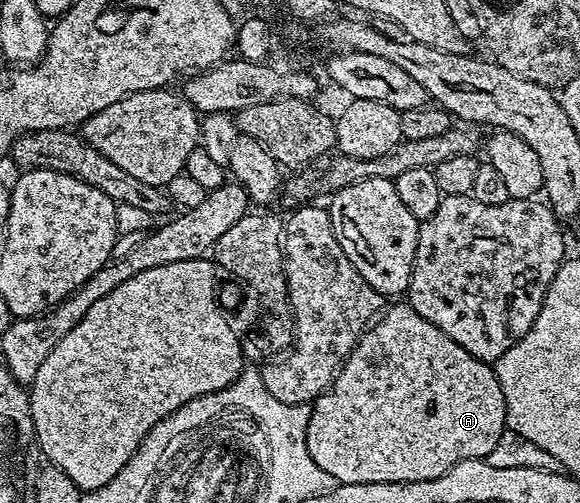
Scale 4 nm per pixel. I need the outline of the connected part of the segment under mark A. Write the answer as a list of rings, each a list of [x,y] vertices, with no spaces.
[[[407,302],[390,304],[393,305],[384,309],[380,319],[366,328],[365,333],[361,335],[361,341],[351,350],[351,354],[334,376],[332,384],[312,401],[309,409],[307,450],[311,458],[315,458],[315,466],[319,466],[319,470],[327,470],[327,474],[331,474],[331,478],[335,478],[338,485],[410,484],[420,480],[434,480],[447,474],[447,470],[451,470],[459,462],[486,458],[507,430],[503,390],[497,381],[496,371],[486,361],[467,354],[467,350],[463,350],[463,346],[459,346],[455,338],[447,338],[447,334],[443,334],[439,326],[431,326],[431,322],[427,322],[427,318],[423,318],[423,314],[419,314]]]

